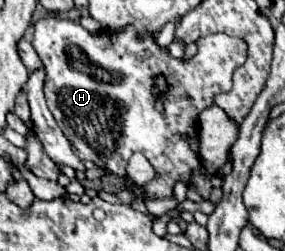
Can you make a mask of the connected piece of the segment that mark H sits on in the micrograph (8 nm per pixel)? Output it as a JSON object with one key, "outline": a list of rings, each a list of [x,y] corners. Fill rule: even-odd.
{"outline":[[[56,17],[34,23],[32,45],[46,69],[44,95],[48,109],[62,133],[72,143],[74,153],[80,159],[92,161],[100,169],[118,175],[124,189],[138,189],[142,197],[154,201],[172,197],[174,185],[178,181],[188,185],[194,169],[202,167],[200,153],[192,151],[190,147],[190,139],[198,141],[200,111],[214,103],[214,95],[226,93],[230,89],[232,73],[240,67],[240,51],[246,51],[246,43],[242,39],[230,37],[226,33],[214,33],[198,39],[198,53],[192,59],[174,59],[168,47],[160,47],[152,35],[140,35],[134,25],[128,25],[122,31],[90,33],[76,21]],[[156,101],[162,101],[164,113],[156,111]],[[136,151],[140,151],[156,169],[156,177],[144,185],[136,185],[126,171],[128,161]]]}

